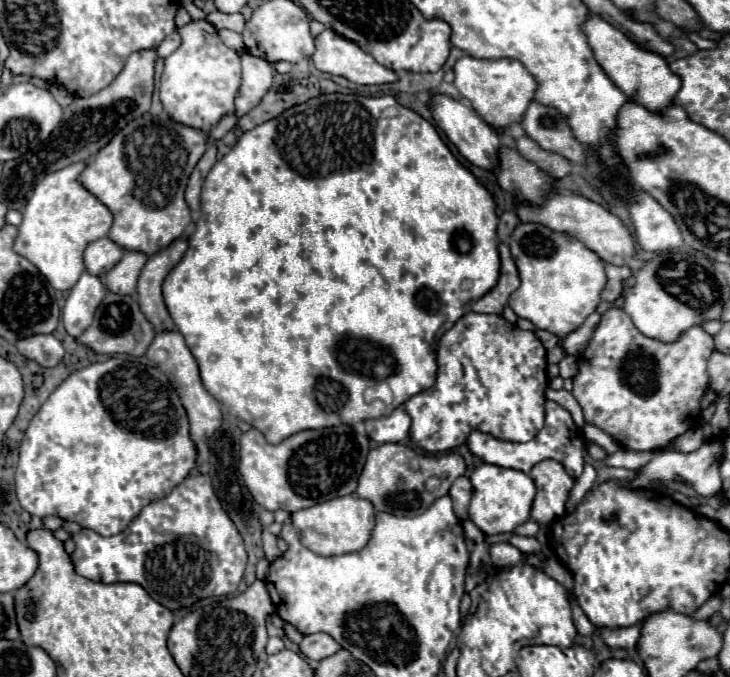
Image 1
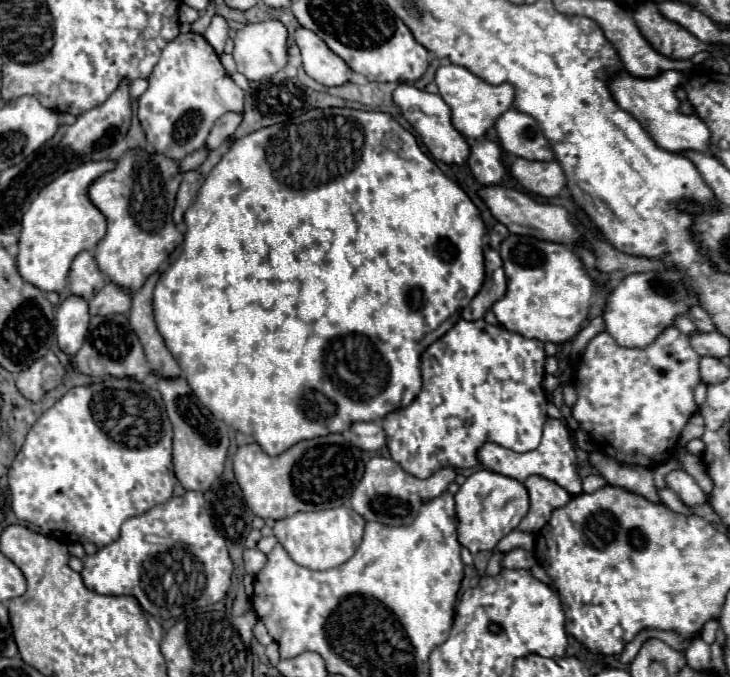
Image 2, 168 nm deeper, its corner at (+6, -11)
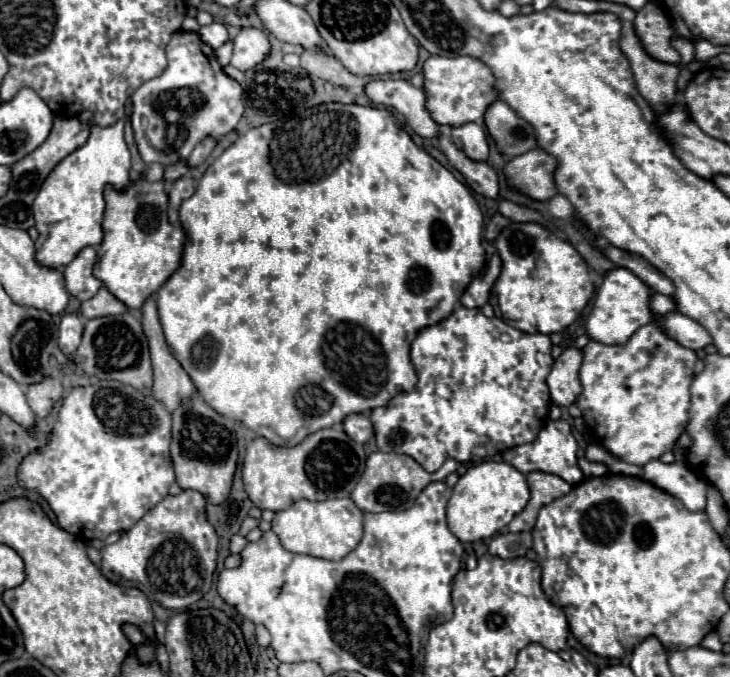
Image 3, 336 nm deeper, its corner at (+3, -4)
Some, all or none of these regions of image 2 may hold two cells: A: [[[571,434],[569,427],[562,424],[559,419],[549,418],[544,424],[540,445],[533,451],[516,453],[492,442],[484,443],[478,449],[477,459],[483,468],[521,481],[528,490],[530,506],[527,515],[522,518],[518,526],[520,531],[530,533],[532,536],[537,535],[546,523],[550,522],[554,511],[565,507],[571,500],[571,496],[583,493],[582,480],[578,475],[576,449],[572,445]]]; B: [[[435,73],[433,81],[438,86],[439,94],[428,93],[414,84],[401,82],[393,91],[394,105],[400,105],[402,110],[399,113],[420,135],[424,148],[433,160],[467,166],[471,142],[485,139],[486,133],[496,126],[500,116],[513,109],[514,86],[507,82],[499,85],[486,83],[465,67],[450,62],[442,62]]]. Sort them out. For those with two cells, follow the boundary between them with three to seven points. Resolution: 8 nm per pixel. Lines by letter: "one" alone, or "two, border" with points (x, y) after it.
A: two, border (522, 481), (530, 474), (540, 474), (559, 484), (570, 496)
B: two, border (439, 94), (451, 111), (451, 122), (471, 141)

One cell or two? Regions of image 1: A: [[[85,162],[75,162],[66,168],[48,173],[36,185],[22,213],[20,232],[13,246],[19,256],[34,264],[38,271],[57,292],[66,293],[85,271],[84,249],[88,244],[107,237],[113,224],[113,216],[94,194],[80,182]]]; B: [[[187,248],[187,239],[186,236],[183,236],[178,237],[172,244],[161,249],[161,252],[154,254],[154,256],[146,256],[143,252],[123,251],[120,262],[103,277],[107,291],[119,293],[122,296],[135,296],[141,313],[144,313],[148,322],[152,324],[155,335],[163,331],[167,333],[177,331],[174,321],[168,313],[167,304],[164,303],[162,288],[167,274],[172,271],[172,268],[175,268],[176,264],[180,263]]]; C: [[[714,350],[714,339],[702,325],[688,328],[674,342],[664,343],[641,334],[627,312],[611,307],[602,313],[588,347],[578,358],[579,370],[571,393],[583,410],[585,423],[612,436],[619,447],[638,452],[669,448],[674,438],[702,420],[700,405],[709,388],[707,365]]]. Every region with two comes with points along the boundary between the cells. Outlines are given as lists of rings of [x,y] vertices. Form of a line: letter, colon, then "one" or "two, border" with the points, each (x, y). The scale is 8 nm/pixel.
A: one
B: two, border (149, 256), (140, 271), (136, 283), (135, 296)
C: one

